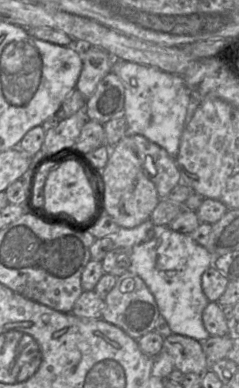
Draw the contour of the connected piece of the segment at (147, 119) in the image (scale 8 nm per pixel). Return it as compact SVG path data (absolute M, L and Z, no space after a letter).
M113 60L111 71L119 77L125 88L123 114L127 134L144 136L175 158L185 125L193 115L193 100L183 76L123 60Z

